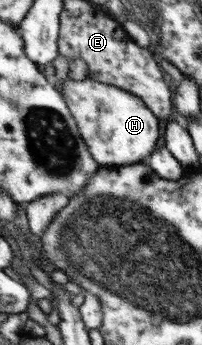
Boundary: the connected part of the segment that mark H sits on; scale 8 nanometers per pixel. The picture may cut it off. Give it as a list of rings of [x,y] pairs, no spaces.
[[[88,76],[82,81],[67,77],[62,86],[62,95],[78,122],[82,138],[100,165],[126,166],[142,163],[154,153],[161,129],[157,116],[147,107],[147,103],[143,103],[143,99],[125,88],[99,83]]]

